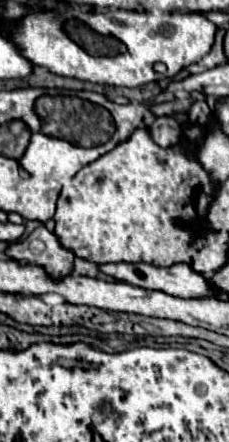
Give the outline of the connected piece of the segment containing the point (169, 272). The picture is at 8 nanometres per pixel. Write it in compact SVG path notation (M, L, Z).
M105 263L97 265L101 273L143 289L157 289L175 297L203 297L211 293L207 279L195 273L187 263L157 267L145 263Z

